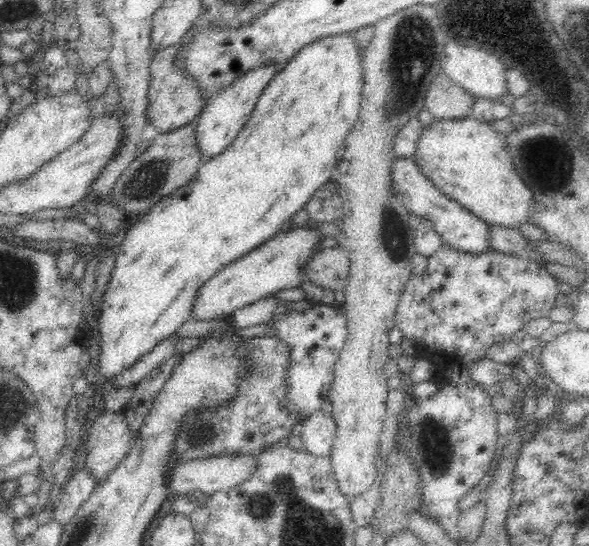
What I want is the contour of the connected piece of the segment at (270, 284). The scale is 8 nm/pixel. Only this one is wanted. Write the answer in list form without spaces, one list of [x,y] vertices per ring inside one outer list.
[[[306,226],[291,229],[287,233],[277,233],[273,235],[270,239],[267,239],[263,244],[260,244],[257,248],[254,248],[253,250],[250,250],[246,255],[240,256],[238,259],[235,259],[233,262],[230,262],[227,264],[227,266],[224,266],[219,272],[216,272],[215,276],[211,276],[209,280],[205,284],[201,284],[201,287],[199,287],[196,290],[196,295],[191,307],[190,316],[194,320],[207,320],[207,318],[220,318],[225,316],[229,316],[230,313],[232,313],[234,310],[237,310],[237,308],[245,306],[246,304],[249,304],[250,302],[269,297],[270,294],[273,294],[274,292],[277,292],[278,290],[283,290],[285,288],[299,288],[300,283],[305,282],[303,281],[303,271],[301,271],[301,267],[304,265],[304,262],[313,254],[315,253],[315,244],[317,242],[318,238],[323,237],[323,235],[318,236],[315,231],[308,231],[306,229]]]

